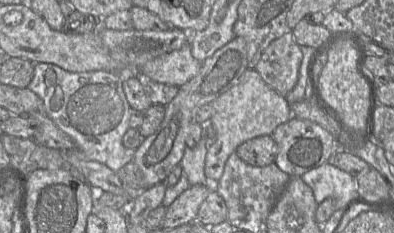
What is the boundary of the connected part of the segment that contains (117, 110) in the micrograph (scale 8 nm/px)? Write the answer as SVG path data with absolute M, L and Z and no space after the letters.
M38 62L28 88L43 100L46 114L73 139L80 155L118 172L133 161L136 152L123 144L131 110L123 89L124 79L119 72L70 72L53 63Z

